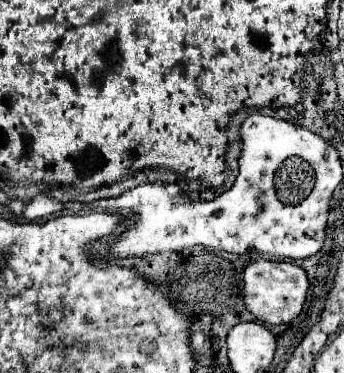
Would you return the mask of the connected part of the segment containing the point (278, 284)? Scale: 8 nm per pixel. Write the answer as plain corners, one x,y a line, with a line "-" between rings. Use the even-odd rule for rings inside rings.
258,259
246,265
244,269
244,305
260,323
280,325
292,321
294,317
300,315
306,293
308,293
306,271
294,263

